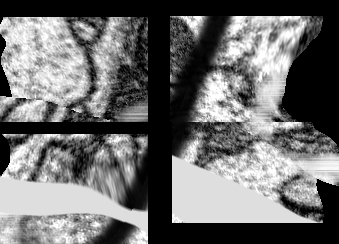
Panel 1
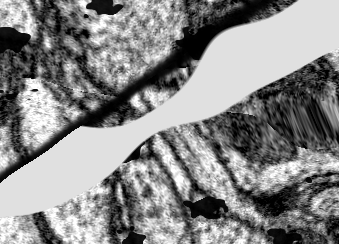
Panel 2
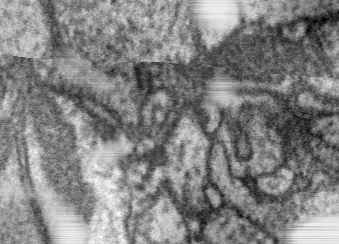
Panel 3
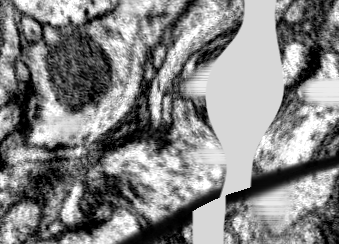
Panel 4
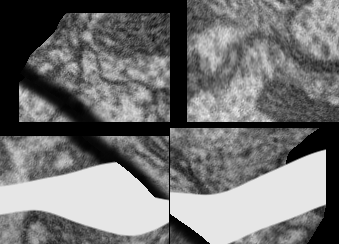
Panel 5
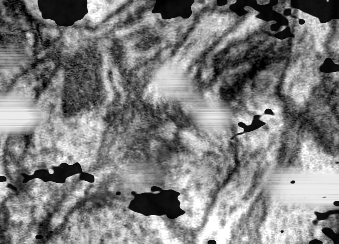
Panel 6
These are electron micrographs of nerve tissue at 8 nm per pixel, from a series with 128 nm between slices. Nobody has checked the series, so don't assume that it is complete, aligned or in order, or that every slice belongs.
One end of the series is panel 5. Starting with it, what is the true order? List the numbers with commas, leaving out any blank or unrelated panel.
5, 3, 2, 1, 6, 4

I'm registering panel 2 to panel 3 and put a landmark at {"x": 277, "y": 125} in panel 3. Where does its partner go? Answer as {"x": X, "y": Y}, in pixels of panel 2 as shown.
{"x": 285, "y": 159}

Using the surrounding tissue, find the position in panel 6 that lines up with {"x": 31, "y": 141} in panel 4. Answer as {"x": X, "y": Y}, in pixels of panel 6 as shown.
{"x": 45, "y": 125}

